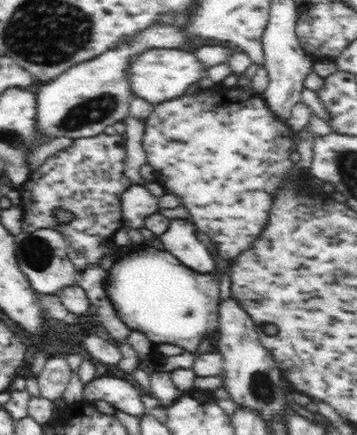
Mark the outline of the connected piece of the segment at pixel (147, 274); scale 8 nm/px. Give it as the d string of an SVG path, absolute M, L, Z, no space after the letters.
M147 242L142 246L129 245L118 252L115 262L107 270L103 289L117 312L117 317L131 332L141 332L150 342L157 342L157 346L169 344L193 353L197 352L204 339L215 338L216 327L219 326L219 306L223 300L221 278L222 274L217 270L213 273L197 273L183 265L168 250Z

